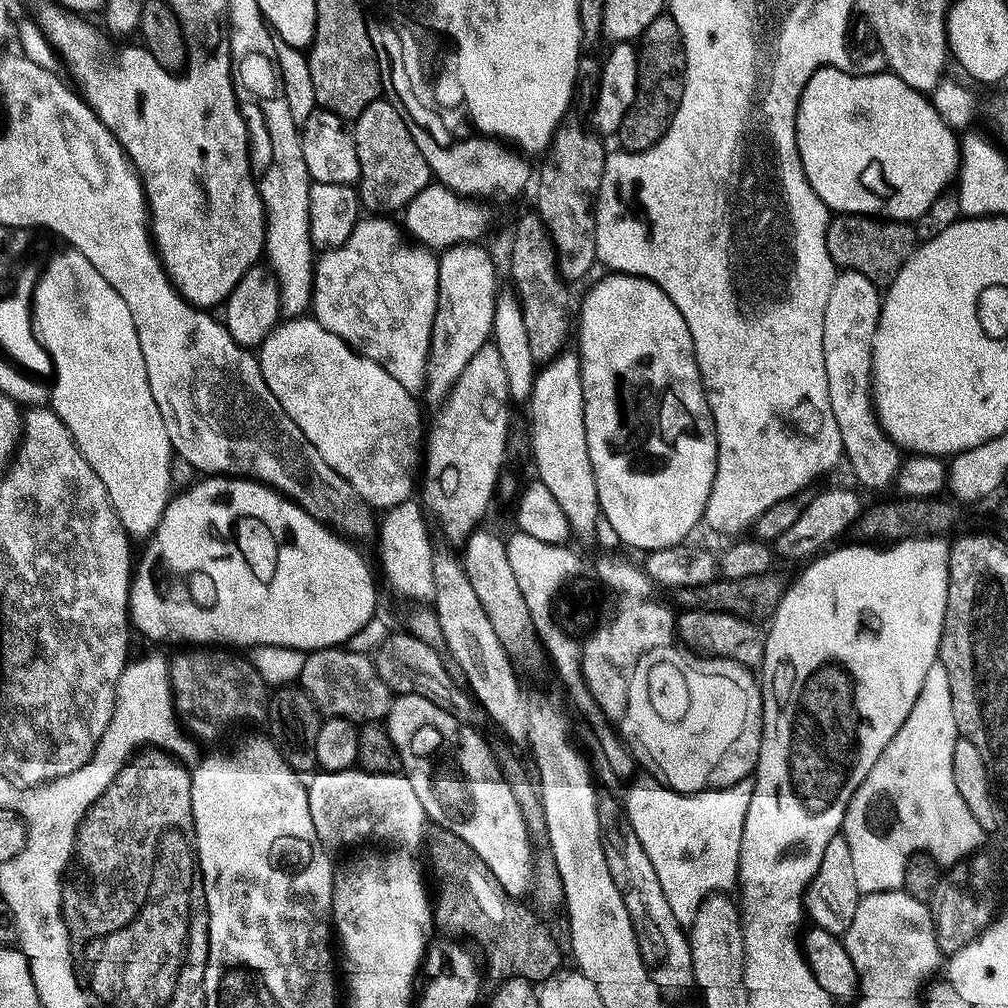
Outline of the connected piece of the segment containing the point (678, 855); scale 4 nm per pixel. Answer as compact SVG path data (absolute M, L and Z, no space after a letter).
M744 780L733 788L721 788L718 792L699 792L684 796L660 784L636 784L628 792L626 819L638 834L638 842L646 845L650 862L658 870L658 878L664 882L666 898L685 930L691 929L694 918L707 896L728 894L740 882L740 855L742 854L742 834L746 814L752 801L752 780Z

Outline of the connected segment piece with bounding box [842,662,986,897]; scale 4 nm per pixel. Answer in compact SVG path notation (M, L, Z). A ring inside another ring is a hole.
M938 662L926 674L926 686L906 726L886 746L846 810L842 835L850 846L861 897L901 891L911 856L927 854L942 866L956 866L985 847L986 834L954 783L954 746L961 738L954 722L950 674Z

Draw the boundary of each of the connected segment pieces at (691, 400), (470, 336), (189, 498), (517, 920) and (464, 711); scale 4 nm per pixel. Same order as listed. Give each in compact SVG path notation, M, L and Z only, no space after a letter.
M608 274L608 275L605 275L605 277L606 277L606 278L605 278L605 280L600 280L600 281L598 281L598 282L597 282L597 284L596 284L596 285L594 285L594 286L593 286L593 288L592 288L592 289L590 289L590 290L589 290L589 292L588 292L588 297L586 297L586 298L585 298L585 300L584 300L584 305L582 305L582 306L581 306L581 308L580 308L580 316L579 316L579 308L578 308L578 332L579 332L579 328L580 328L580 348L579 348L579 347L578 347L578 355L579 355L579 358L580 358L580 377L581 377L581 378L582 378L582 386L583 386L583 387L584 387L584 401L585 401L585 402L586 402L586 410L585 410L585 411L584 411L584 413L585 413L585 414L586 414L586 438L587 438L587 439L588 439L588 453L589 453L589 454L590 454L590 462L591 462L591 463L592 463L592 465L593 465L593 466L594 466L594 474L595 474L595 475L596 475L596 485L597 485L597 486L598 486L598 498L599 498L599 499L600 499L600 511L601 511L601 513L602 513L602 516L603 516L603 519L604 519L604 520L605 520L605 521L606 521L606 524L609 524L609 526L610 526L610 527L612 527L612 528L613 528L613 530L614 530L614 531L616 531L616 536L617 536L617 538L618 538L618 539L620 539L620 540L621 540L621 542L622 542L622 543L624 543L624 544L629 544L629 546L630 546L630 547L632 547L632 548L637 548L637 550L638 550L638 551L640 551L640 552L644 552L644 553L643 553L643 554L651 554L651 553L653 553L653 552L657 552L657 551L658 551L658 550L666 550L666 549L667 549L667 548L677 548L677 547L678 547L678 546L679 546L679 544L683 544L683 543L685 543L685 541L687 541L687 540L688 540L688 539L689 539L689 538L688 538L688 537L687 537L687 536L688 536L688 535L690 535L690 534L691 534L691 532L692 532L692 531L694 531L694 530L695 530L695 528L696 528L696 527L698 527L698 526L699 526L699 527L701 527L701 524L702 524L702 521L703 521L703 518L704 518L704 515L705 515L705 514L706 514L706 506L707 506L707 505L708 505L708 503L709 503L709 502L710 502L710 494L711 494L711 493L712 493L712 491L713 491L713 490L714 490L714 478L715 478L715 477L716 477L716 475L717 475L717 474L718 474L718 434L717 434L717 433L716 433L716 423L715 423L715 422L714 422L714 414L713 414L713 413L712 413L712 411L711 411L711 410L710 410L710 402L709 402L709 401L708 401L708 392L707 392L707 391L706 391L706 389L705 389L705 388L704 388L704 379L703 379L703 378L702 378L702 374L701 374L701 373L700 373L700 367L699 367L699 366L698 366L698 358L697 358L697 357L696 357L696 355L695 355L695 354L694 354L694 338L690 338L690 326L686 326L686 318L682 318L682 314L681 314L681 313L680 313L680 311L679 311L679 310L678 310L678 306L674 306L674 302L670 302L670 298L669 298L669 297L668 297L668 295L667 295L667 294L665 294L665 292L663 292L663 290L662 290L662 289L661 289L661 288L659 288L659 286L657 286L657 285L656 285L656 284L655 284L655 283L654 283L654 282L650 282L650 281L649 281L649 280L643 280L643 279L642 279L642 278L641 278L641 277L640 277L640 276L622 276L622 275L619 275L619 274Z
M472 242L457 244L439 257L440 302L436 306L426 385L426 397L435 406L443 405L452 393L452 387L462 378L466 366L470 366L474 354L489 347L493 339L492 327L498 299L496 264L486 249L476 247L480 246Z
M214 476L201 479L201 481L201 484L194 485L189 492L184 492L181 496L179 493L179 495L169 503L168 509L164 512L164 521L158 526L155 536L147 541L146 547L148 547L148 549L145 550L144 557L142 557L141 560L139 557L138 563L135 565L134 575L132 577L132 598L130 601L130 624L135 631L137 628L146 639L157 640L160 644L184 644L180 646L227 646L232 650L242 650L238 648L248 648L247 650L255 650L257 648L293 648L296 652L311 654L314 652L321 652L327 648L339 648L347 645L348 640L354 638L354 634L358 634L372 620L377 619L376 580L372 577L372 568L368 565L367 558L355 548L357 545L353 543L351 539L337 534L333 529L329 528L328 525L321 524L320 521L315 520L309 512L302 510L293 500L288 499L287 496L281 496L280 493L276 492L274 489L266 487L265 484L259 484L256 480L242 480L226 476Z
M435 826L429 827L426 832L426 845L428 844L428 860L432 863L432 872L430 868L430 876L436 879L436 888L434 884L434 924L437 929L449 928L452 933L457 937L463 938L465 941L473 940L474 943L480 947L480 952L486 958L486 966L484 965L486 976L488 976L494 986L499 986L503 983L507 983L510 980L527 980L531 984L543 984L544 982L553 979L558 973L558 968L562 964L562 958L558 955L558 950L553 938L550 936L549 930L541 924L539 918L526 906L522 905L519 899L507 896L504 893L504 889L500 887L500 883L494 878L494 874L488 867L482 862L482 858L478 858L478 854L474 854L474 850L470 850L470 846L466 846L466 842L462 842L462 838L458 838L454 834L450 834L444 828L437 828Z
M411 634L404 636L389 635L388 641L374 653L374 663L388 689L396 696L416 696L434 703L439 709L446 710L460 723L470 724L477 712L475 699L463 688L458 688L451 678L437 649L433 645L422 642Z

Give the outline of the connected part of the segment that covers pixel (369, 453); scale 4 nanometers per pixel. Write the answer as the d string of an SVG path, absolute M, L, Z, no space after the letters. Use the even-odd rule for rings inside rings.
M292 318L281 323L259 346L258 359L266 386L274 394L274 398L280 404L280 409L284 411L285 417L289 421L293 420L291 423L294 425L295 431L303 434L310 442L310 446L314 446L314 450L318 450L318 454L322 454L322 458L326 462L326 466L330 466L330 470L334 470L342 478L346 478L346 482L350 482L350 486L354 486L356 493L364 499L369 508L391 510L413 499L414 493L412 491L415 488L417 491L418 473L422 468L422 441L426 436L426 424L424 428L424 420L420 417L420 408L416 405L417 397L408 392L406 386L402 386L402 382L394 382L394 378L390 378L390 374L386 374L386 370L382 370L382 366L370 362L370 358L359 356L350 345L342 342L342 338L330 334L330 330L326 330L326 326L322 326L314 318Z

